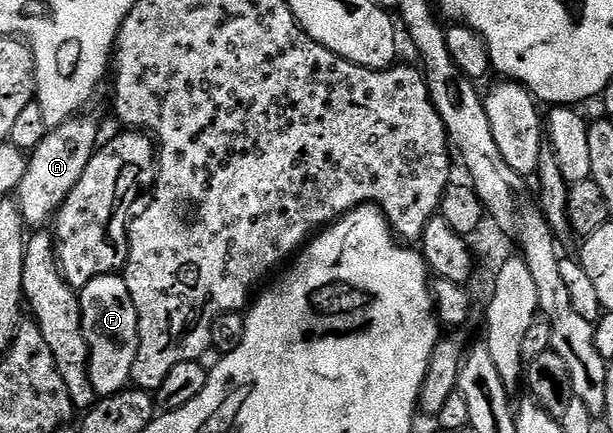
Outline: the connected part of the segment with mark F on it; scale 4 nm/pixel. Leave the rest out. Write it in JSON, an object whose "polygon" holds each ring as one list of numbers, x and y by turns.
{"polygon":[[106,273,80,290,82,330,90,352,90,382,99,398,121,393,131,384,132,363,138,350,138,312,125,276]]}

